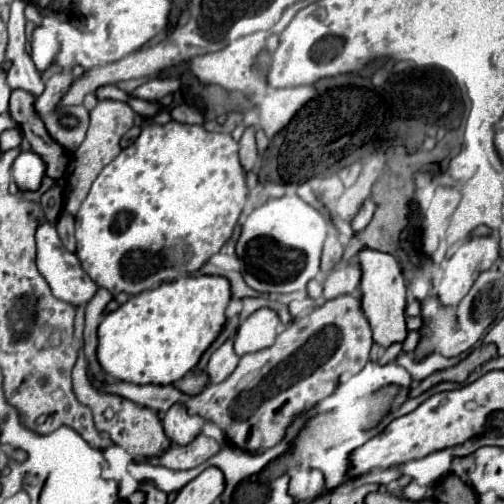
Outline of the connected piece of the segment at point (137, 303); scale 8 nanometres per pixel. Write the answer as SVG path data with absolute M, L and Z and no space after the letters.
M189 275L173 283L163 283L155 289L143 291L123 303L117 311L107 313L99 325L97 357L103 371L119 381L137 385L169 385L183 379L207 351L207 347L219 337L225 325L225 309L231 301L231 287L225 277L215 275Z

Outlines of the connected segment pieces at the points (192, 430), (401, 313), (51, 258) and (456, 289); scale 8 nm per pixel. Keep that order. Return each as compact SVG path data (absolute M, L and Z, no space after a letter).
M173 405L163 417L165 435L181 447L189 445L201 433L203 425L205 421L199 415L189 415L183 405Z
M363 249L359 253L359 263L363 269L361 305L363 305L363 311L369 319L369 325L373 329L373 341L381 347L389 347L393 343L403 343L409 333L407 331L407 317L405 317L407 289L405 289L405 281L403 281L397 259L393 255L381 253L381 251Z
M43 221L37 229L37 265L39 265L39 273L43 273L45 281L51 285L51 291L55 293L55 297L59 297L61 301L67 301L71 305L85 305L91 301L91 297L95 297L95 293L99 291L99 285L95 285L95 281L91 281L91 277L87 277L87 273L83 271L83 267L79 265L79 259L75 253L67 251L55 231L55 225Z
M495 235L489 237L475 237L463 243L455 255L449 259L443 279L437 285L437 295L443 305L459 305L461 299L469 293L471 285L493 265L499 257L499 241Z

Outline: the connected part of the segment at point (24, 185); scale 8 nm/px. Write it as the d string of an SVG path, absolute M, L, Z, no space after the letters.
M23 151L13 163L13 179L19 189L37 189L45 175L45 163L39 155L31 151Z

